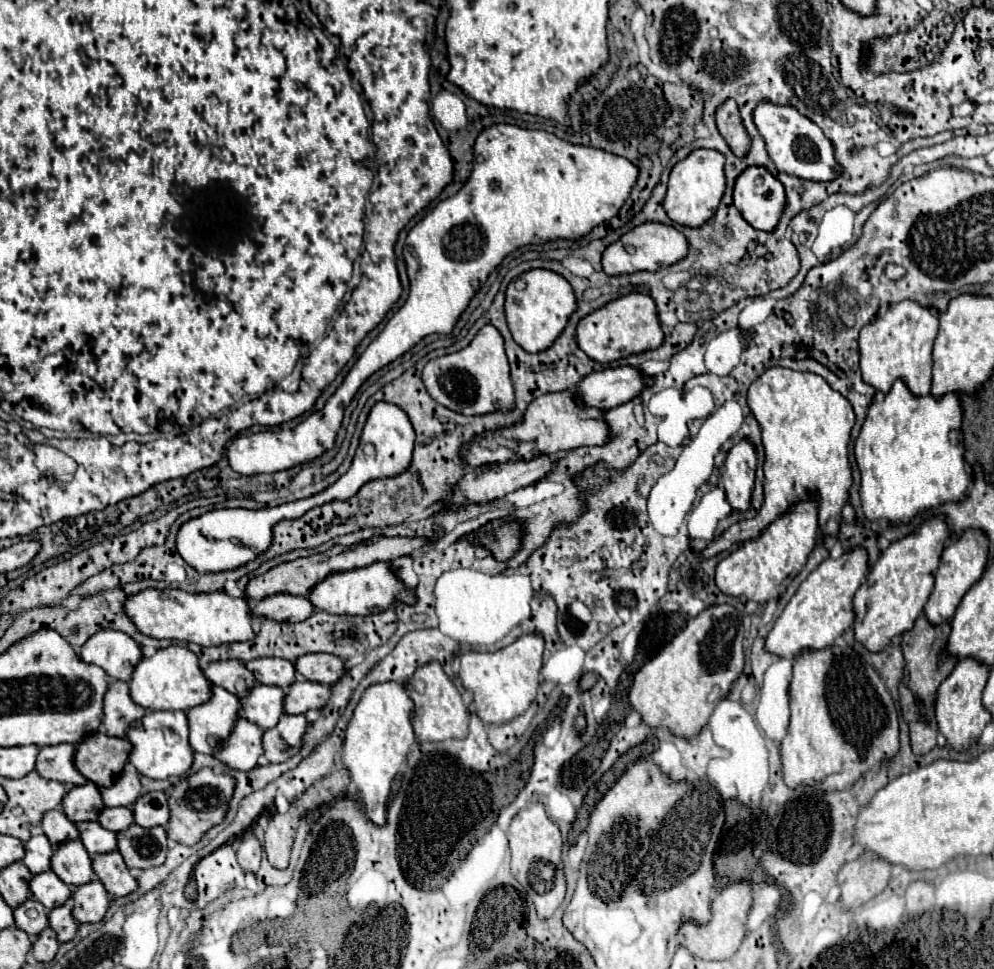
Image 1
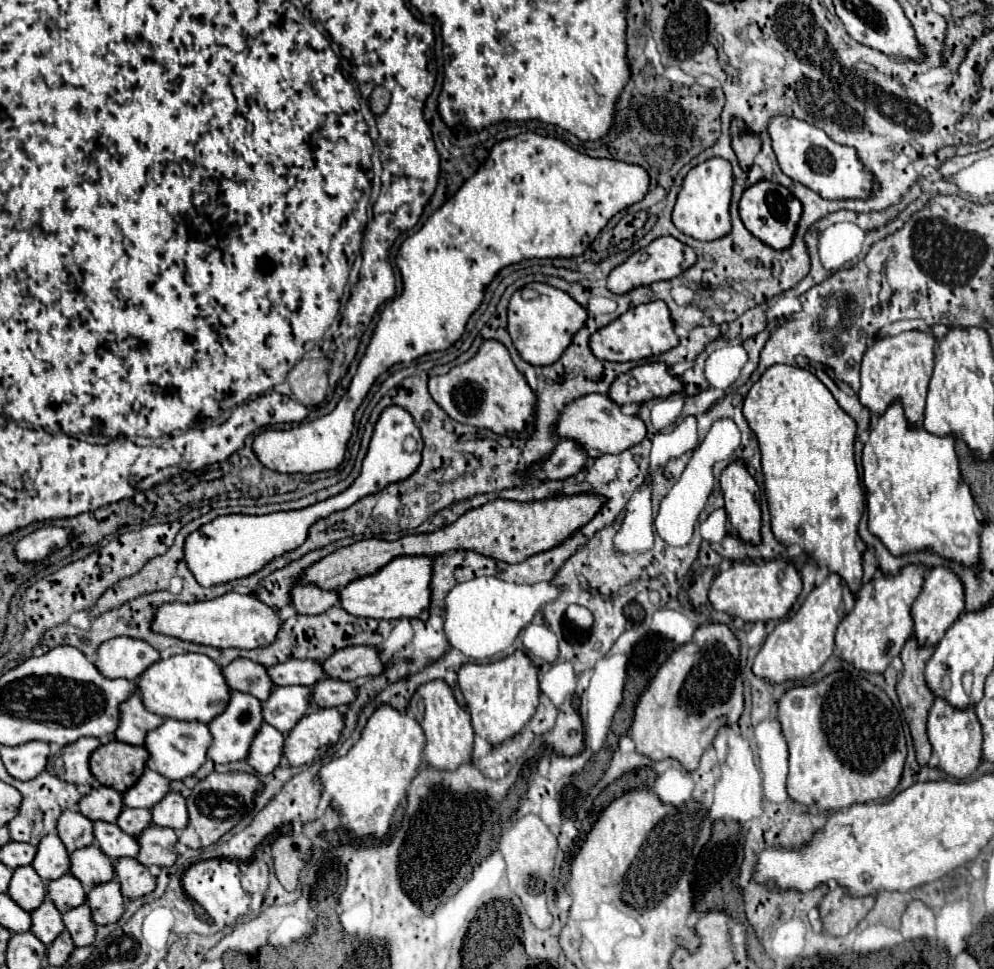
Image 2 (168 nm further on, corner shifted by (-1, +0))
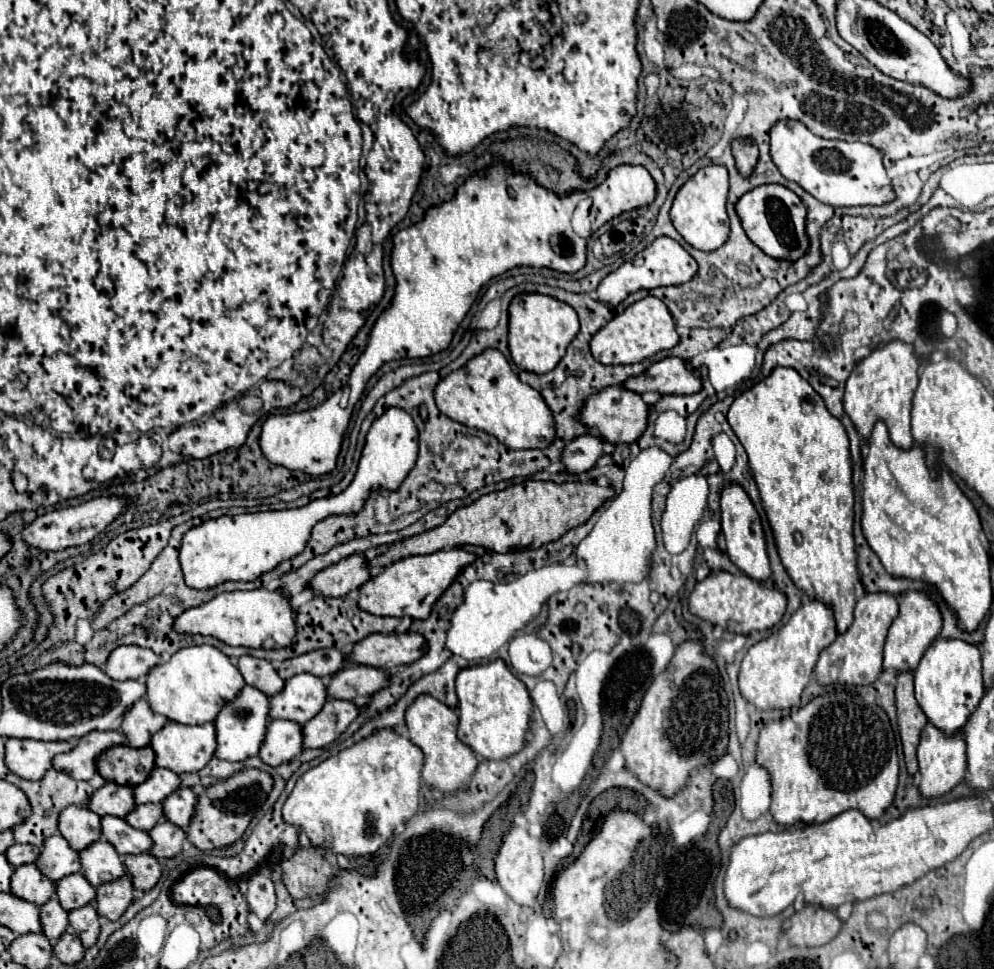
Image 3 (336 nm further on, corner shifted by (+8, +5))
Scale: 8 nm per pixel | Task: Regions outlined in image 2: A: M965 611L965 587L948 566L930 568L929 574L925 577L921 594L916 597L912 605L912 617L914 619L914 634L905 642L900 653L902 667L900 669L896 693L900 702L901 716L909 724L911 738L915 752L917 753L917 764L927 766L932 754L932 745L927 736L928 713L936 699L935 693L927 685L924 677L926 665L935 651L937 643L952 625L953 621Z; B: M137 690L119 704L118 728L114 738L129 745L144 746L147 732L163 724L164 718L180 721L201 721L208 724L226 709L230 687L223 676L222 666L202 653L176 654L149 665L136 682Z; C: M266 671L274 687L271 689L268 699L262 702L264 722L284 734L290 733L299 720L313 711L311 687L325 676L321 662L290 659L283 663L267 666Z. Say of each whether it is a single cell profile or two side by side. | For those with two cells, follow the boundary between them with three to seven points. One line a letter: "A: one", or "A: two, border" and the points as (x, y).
A: two, border (912, 635), (921, 645), (933, 644), (935, 646)
B: two, border (136, 692), (142, 704), (150, 712), (154, 712), (163, 718)
C: two, border (274, 686), (301, 684), (310, 688)

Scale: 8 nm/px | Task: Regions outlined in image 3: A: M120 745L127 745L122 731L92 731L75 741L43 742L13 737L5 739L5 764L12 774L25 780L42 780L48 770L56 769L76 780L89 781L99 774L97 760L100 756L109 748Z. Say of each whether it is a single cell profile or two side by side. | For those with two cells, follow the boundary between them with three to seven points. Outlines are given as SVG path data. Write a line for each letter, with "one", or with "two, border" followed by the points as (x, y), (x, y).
A: two, border (76, 740), (74, 746), (69, 751), (59, 753), (53, 759), (53, 768)

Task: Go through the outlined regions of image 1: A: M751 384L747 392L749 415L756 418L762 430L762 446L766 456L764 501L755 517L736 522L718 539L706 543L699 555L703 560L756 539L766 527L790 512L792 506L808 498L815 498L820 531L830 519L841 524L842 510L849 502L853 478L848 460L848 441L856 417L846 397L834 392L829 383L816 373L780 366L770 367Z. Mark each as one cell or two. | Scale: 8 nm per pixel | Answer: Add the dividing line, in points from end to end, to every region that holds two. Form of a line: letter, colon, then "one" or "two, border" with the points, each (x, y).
A: one

